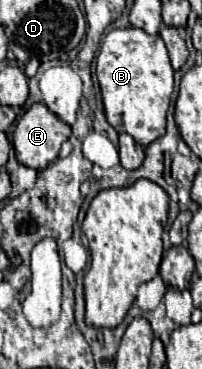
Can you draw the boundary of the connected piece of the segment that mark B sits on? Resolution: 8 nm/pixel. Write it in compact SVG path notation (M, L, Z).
M134 26L110 30L96 58L96 76L102 90L106 120L142 146L154 142L162 136L162 130L166 130L166 112L174 92L172 74L166 46L158 34L150 36Z

